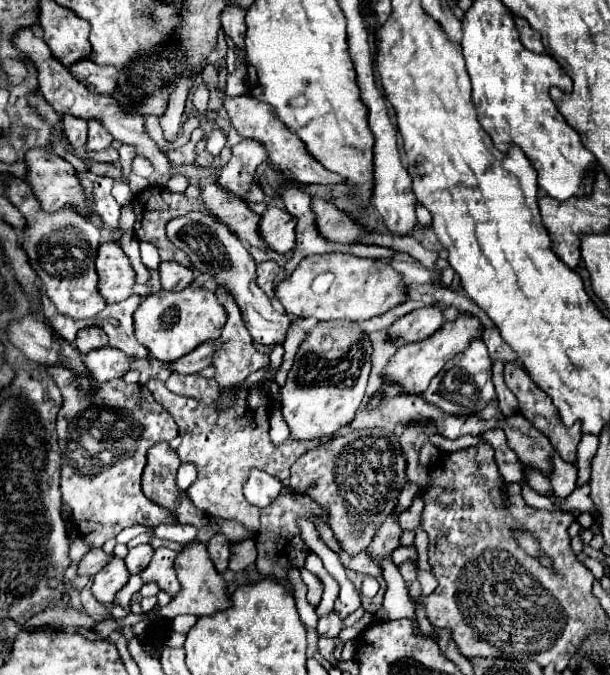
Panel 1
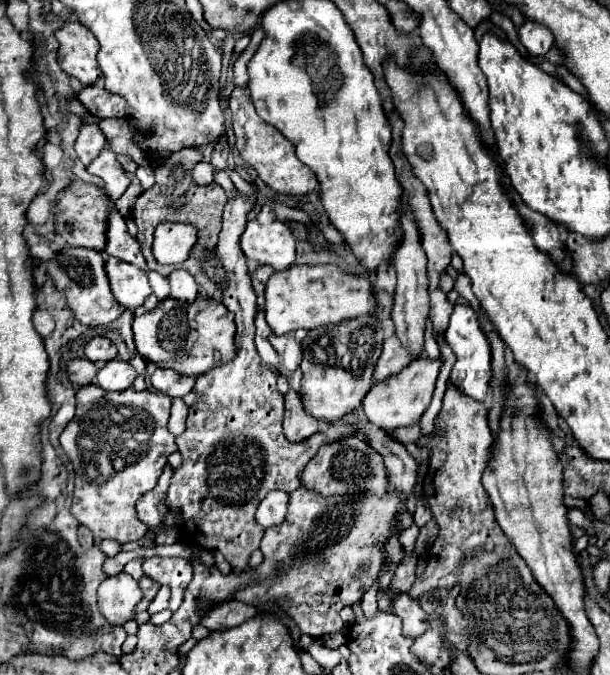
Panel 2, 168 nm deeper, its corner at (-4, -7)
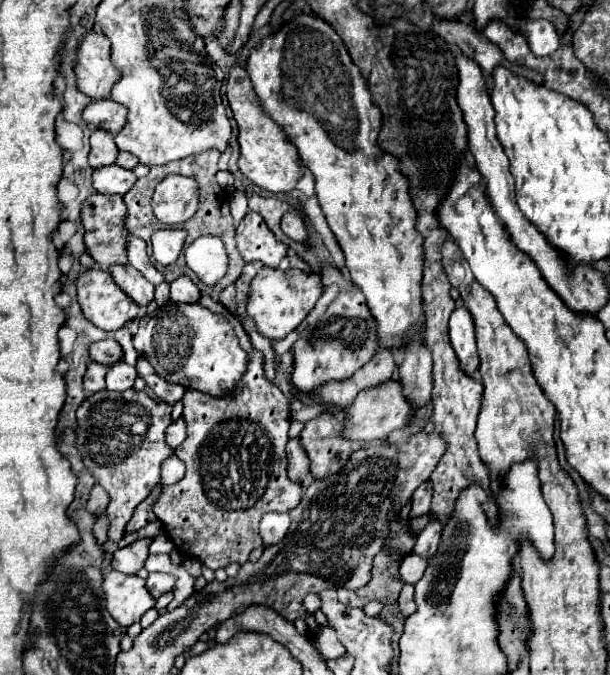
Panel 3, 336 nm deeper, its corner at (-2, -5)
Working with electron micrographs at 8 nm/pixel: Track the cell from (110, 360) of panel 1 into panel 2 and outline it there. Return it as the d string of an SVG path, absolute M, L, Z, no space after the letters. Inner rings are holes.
M113 359L105 363L97 373L97 385L107 391L121 391L131 387L133 379L137 377L137 371L121 359Z

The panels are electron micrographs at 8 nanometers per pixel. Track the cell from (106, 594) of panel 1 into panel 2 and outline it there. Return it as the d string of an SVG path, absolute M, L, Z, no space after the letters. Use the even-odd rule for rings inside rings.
M119 573L107 577L99 585L99 609L111 625L123 625L135 617L135 607L143 599L139 583L127 575Z

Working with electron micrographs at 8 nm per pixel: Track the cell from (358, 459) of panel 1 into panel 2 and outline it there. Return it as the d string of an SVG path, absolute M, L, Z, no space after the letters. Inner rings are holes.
M349 435L339 441L325 443L317 451L317 455L309 461L307 469L303 469L303 487L323 497L343 495L343 493L367 493L367 491L373 491L375 495L383 495L387 481L389 477L383 459L359 435Z

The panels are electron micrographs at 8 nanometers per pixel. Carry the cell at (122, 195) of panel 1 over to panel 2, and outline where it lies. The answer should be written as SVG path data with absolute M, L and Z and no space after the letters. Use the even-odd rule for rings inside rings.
M103 149L101 157L95 159L87 167L87 171L91 175L95 175L95 177L101 177L105 181L105 191L111 197L111 201L117 201L125 193L125 189L129 187L129 183L131 183L129 177L127 177L127 173L125 173L125 169L121 167L121 163L117 161L117 157L109 149Z

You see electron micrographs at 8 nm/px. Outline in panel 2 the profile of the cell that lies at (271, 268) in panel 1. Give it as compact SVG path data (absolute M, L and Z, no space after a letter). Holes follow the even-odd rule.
M259 265L253 273L251 273L251 285L253 285L253 291L255 295L259 297L257 301L263 303L263 289L265 289L265 281L267 277L271 277L275 271L269 267L269 265Z

